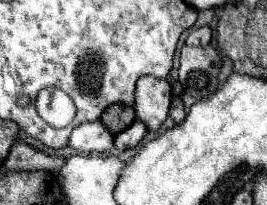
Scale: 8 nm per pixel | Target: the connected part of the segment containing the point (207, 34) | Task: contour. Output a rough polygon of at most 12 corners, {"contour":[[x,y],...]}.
{"contour":[[209,25],[193,29],[187,45],[205,47],[213,39]]}

